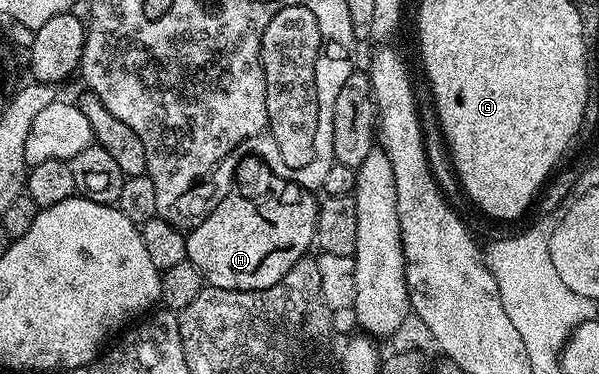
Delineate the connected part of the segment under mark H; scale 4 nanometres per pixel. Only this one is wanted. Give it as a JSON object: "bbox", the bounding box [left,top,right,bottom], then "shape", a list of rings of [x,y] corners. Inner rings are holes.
{"bbox":[186,155,319,291],"shape":[[[257,155],[246,156],[245,159],[238,162],[238,168],[234,171],[234,182],[231,183],[226,196],[218,202],[216,209],[212,209],[212,213],[208,213],[208,217],[204,217],[194,227],[189,228],[186,235],[186,262],[196,265],[196,269],[200,269],[203,280],[211,287],[236,289],[237,291],[259,291],[260,289],[268,289],[272,285],[276,285],[276,281],[280,281],[284,277],[284,273],[288,273],[288,269],[292,269],[292,265],[296,265],[296,261],[304,258],[309,252],[306,250],[315,246],[314,230],[318,220],[319,200],[317,198],[314,199],[314,195],[315,192],[311,188],[301,187],[298,183],[288,181],[283,175],[276,174]]]}

